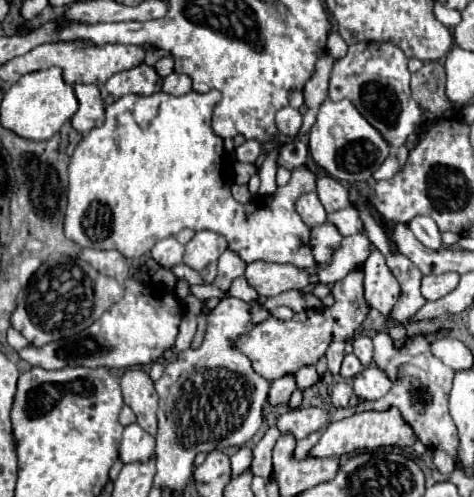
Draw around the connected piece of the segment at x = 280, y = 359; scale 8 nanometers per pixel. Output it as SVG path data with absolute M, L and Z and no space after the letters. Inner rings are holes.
M363 269L351 271L345 279L337 281L333 287L335 303L327 309L317 311L317 315L309 315L309 311L295 313L289 321L279 319L265 319L257 323L247 335L235 339L233 347L251 361L253 369L267 381L275 381L283 375L297 373L301 367L315 365L327 351L331 341L345 341L355 335L359 325L365 321L369 307L363 297Z

